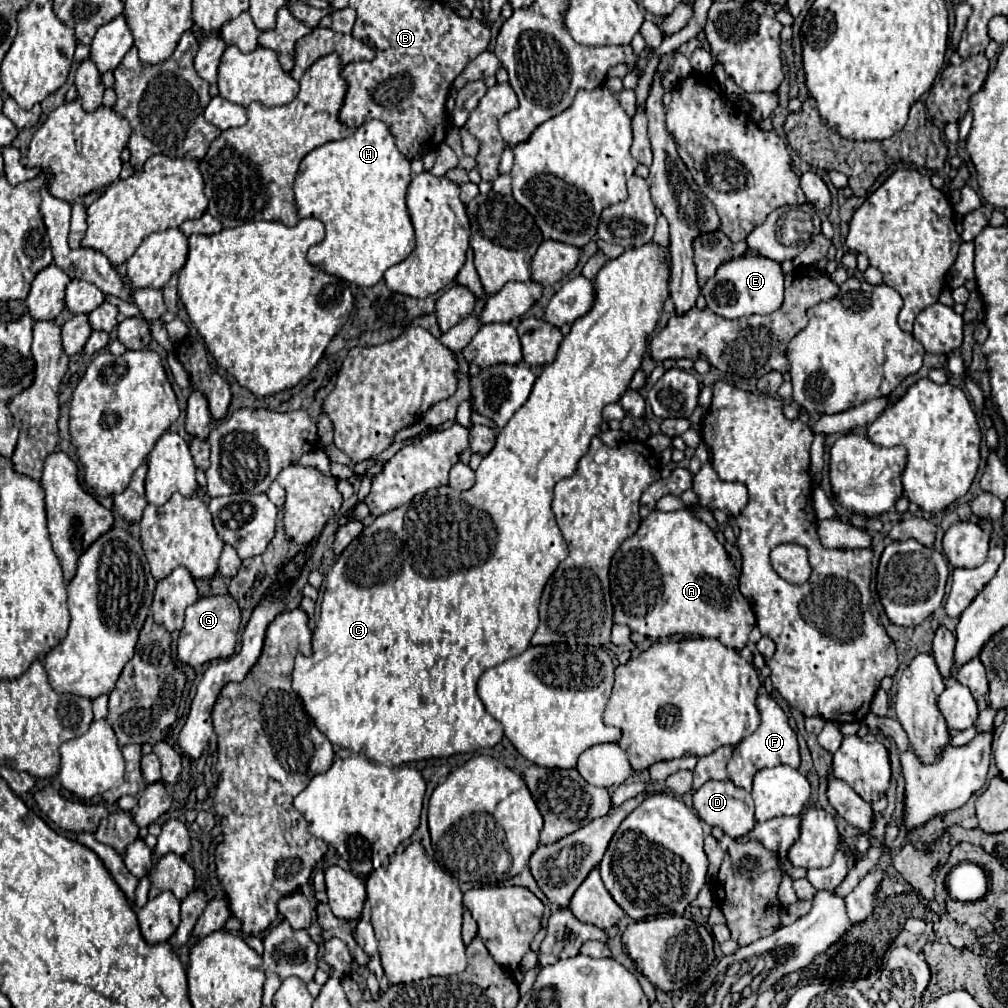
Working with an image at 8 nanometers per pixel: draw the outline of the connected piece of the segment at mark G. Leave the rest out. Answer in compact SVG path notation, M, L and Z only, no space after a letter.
M229 594L197 600L185 610L185 624L177 638L177 658L193 668L211 660L229 658L235 652L239 624L241 612L237 608L237 602Z

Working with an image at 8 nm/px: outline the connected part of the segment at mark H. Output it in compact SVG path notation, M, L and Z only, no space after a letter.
M369 120L349 138L311 150L295 176L295 206L299 218L311 216L325 224L325 238L307 252L307 260L321 272L351 284L377 284L387 268L403 262L415 248L415 232L405 206L409 182L409 160L397 150L381 120Z

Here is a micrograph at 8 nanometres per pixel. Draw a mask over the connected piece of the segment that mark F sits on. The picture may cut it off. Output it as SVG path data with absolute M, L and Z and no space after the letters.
M769 694L757 698L757 708L759 708L759 714L761 714L761 724L759 724L759 728L757 728L749 738L745 738L741 744L737 744L737 748L733 750L731 762L727 764L727 772L729 772L731 782L733 782L735 786L739 786L739 788L745 788L747 792L751 792L753 776L755 776L759 770L763 770L763 768L773 768L773 766L779 766L779 764L787 764L787 766L799 768L799 764L801 764L797 732L791 728L789 718L787 718L787 714L783 712L783 708L781 708Z

